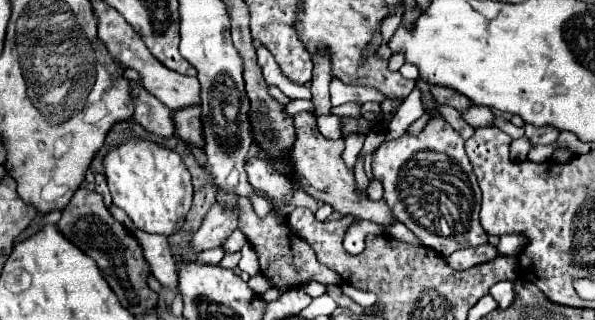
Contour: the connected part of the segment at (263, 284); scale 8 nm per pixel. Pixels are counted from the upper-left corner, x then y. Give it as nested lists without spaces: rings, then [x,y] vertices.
[[[258,273],[257,275],[251,277],[248,280],[248,285],[255,291],[255,293],[262,295],[269,289],[271,289],[270,282],[266,277],[264,277],[261,273]]]

